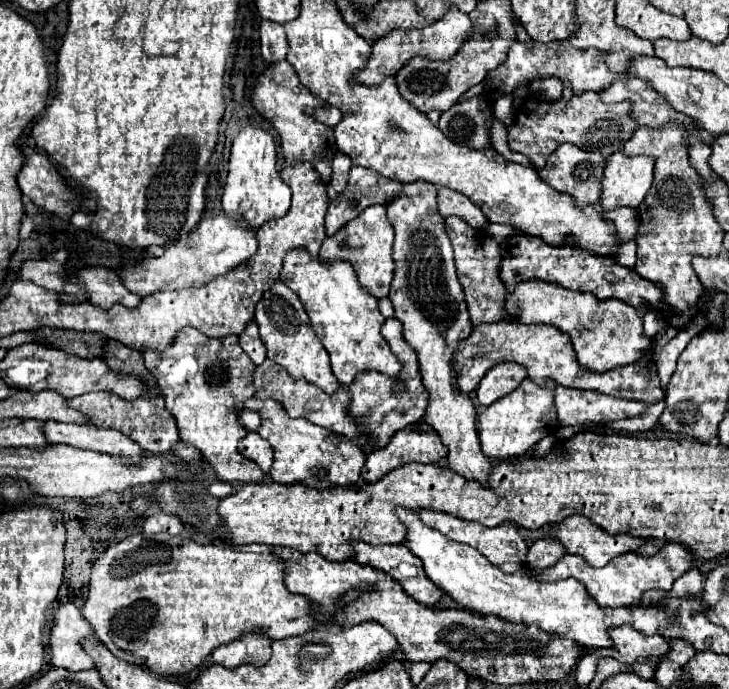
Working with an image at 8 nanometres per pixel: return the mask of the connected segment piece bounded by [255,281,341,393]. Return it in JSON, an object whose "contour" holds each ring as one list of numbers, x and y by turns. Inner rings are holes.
{"contour":[[275,281,273,289,263,293,263,297,255,309,255,321,259,325,261,339,267,347,267,357,273,363,281,365,283,369,287,369,291,373,291,377,295,377,295,379,303,377,309,383,323,389,325,393,335,393,337,387,341,387,341,383,335,379,335,375,331,371,329,353,325,351,325,347,321,345,319,337,315,335,315,331,311,327,311,321,305,313,305,305,297,297,297,293,293,293,283,281]]}

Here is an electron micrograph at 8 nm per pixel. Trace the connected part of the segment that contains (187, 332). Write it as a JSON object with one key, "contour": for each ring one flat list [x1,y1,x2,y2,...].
{"contour":[[185,327,165,351,145,351,143,357,145,369,157,379,157,385,165,395,165,405,177,421,181,441,195,445,221,481,263,481,261,469,237,453,239,441,247,435,245,427,239,423,237,411,243,407,243,401,255,394,255,365,241,349,239,337,227,335,223,339,211,339,193,327]]}

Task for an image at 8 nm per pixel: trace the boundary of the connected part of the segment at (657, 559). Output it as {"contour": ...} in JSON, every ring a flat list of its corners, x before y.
{"contour":[[665,543,661,551,657,551,651,557,641,557,637,553,625,553,613,561,609,561,609,565,605,567,591,567,587,565,585,559,577,557,577,555,565,555,555,567,545,569,543,573,533,573,539,581,555,581,555,579,569,579,575,577,577,581,585,583,587,593,601,605,601,607,629,607,629,605,637,605,639,599,643,597,645,591,657,589,657,591,671,591,673,581,679,579,685,571,689,571,693,567,691,561,691,551,681,545,681,543]]}

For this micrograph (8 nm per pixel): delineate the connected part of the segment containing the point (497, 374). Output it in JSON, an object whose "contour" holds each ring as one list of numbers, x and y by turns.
{"contour":[[501,363,489,369,489,373,485,373,485,377,481,379,477,389,477,399,481,405,489,407,497,399,515,391,523,379,525,379,525,369,521,369,521,365]]}

